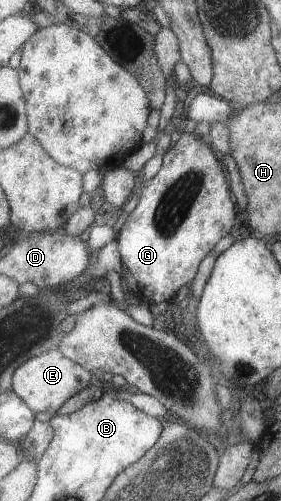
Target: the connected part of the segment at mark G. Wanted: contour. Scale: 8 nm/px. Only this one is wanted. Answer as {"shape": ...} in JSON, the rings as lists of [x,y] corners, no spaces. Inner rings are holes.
{"shape":[[[194,133],[180,134],[175,146],[165,153],[158,173],[144,184],[137,206],[119,231],[117,243],[123,265],[135,278],[138,296],[141,296],[145,306],[171,302],[180,287],[194,281],[198,267],[212,253],[216,243],[234,227],[238,209],[235,199],[232,199],[227,171],[219,156],[205,137]]]}

